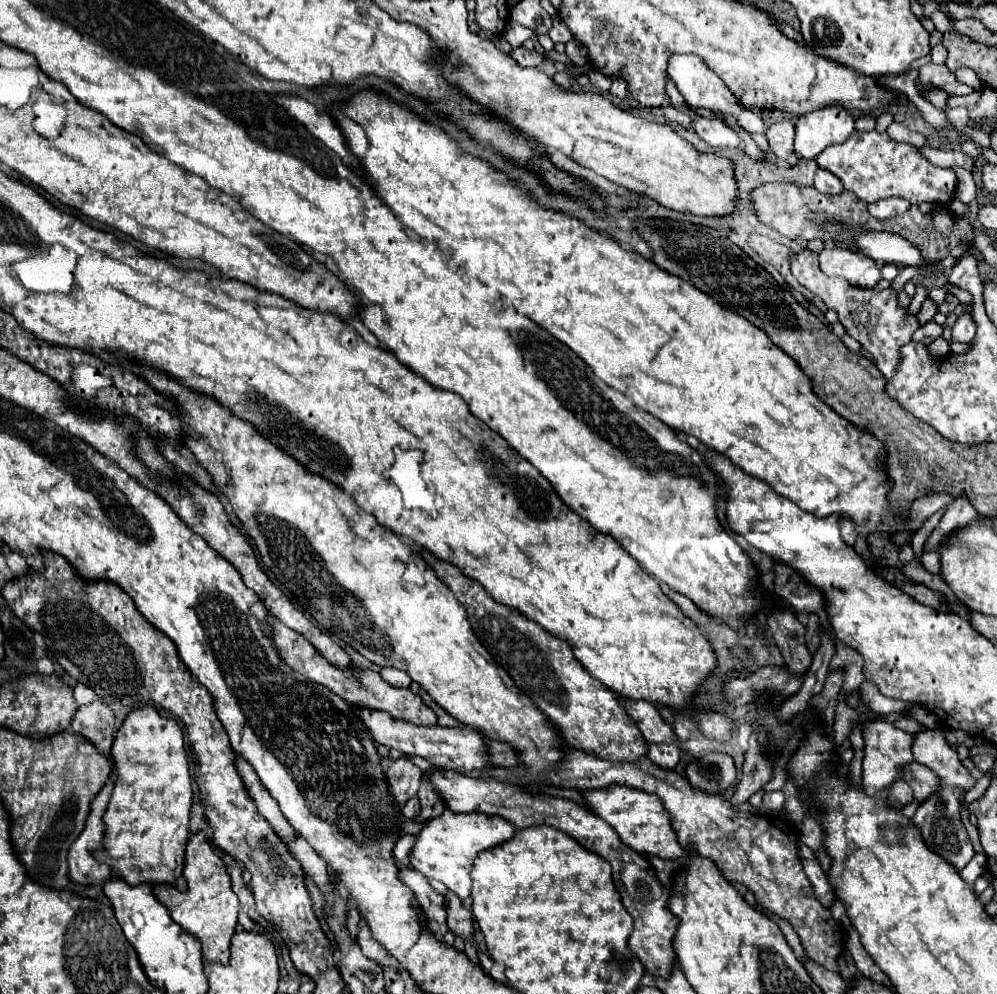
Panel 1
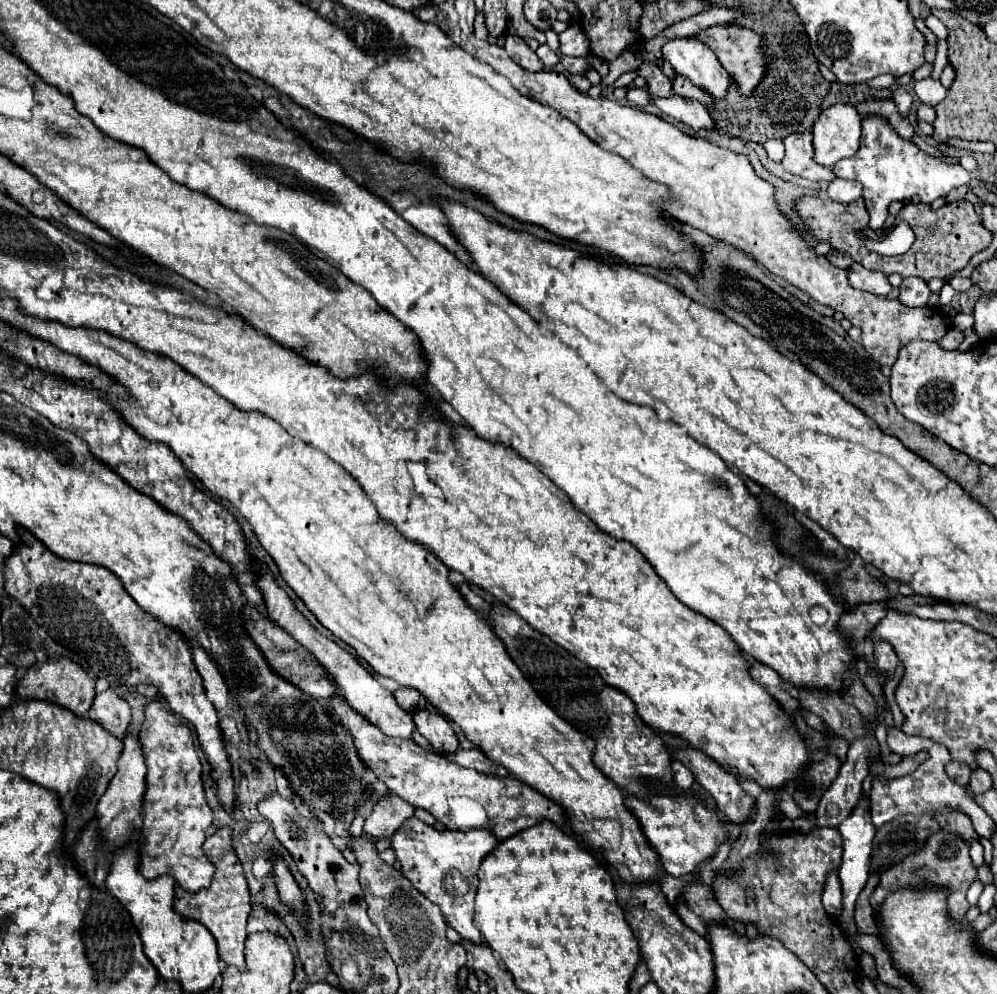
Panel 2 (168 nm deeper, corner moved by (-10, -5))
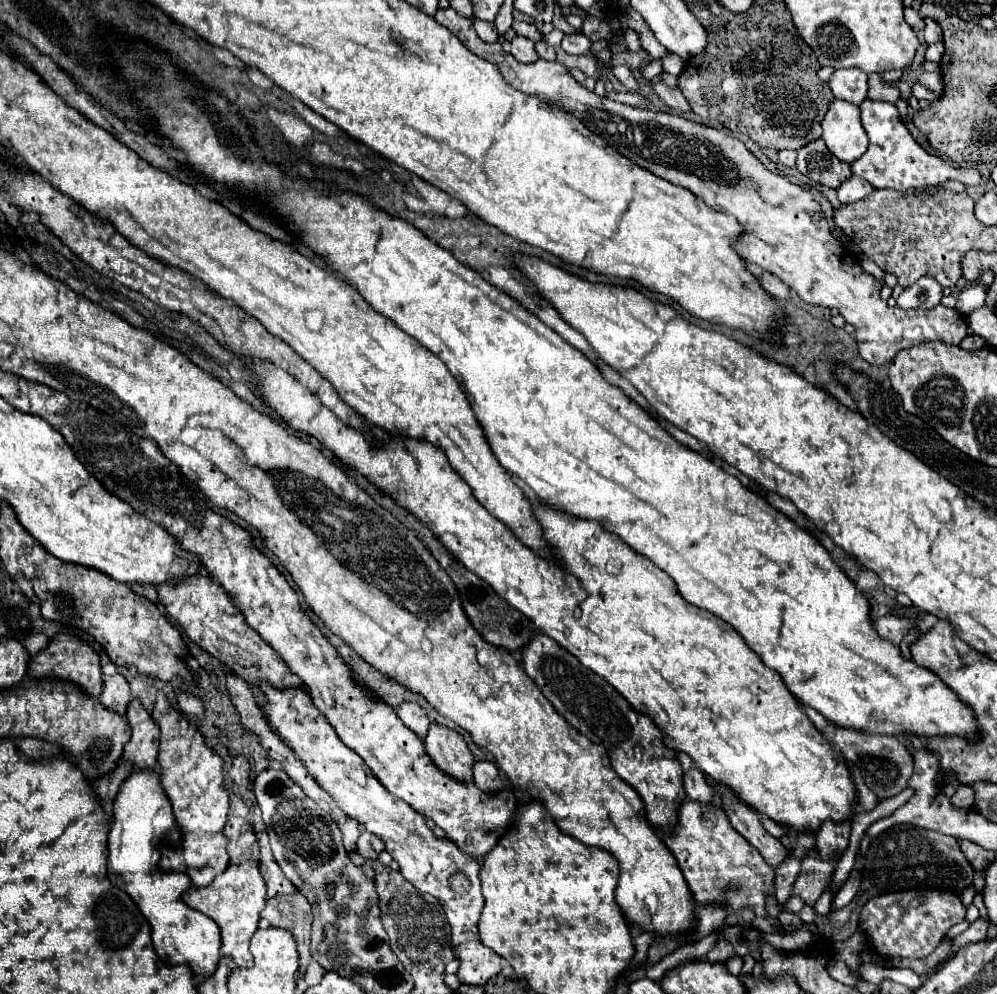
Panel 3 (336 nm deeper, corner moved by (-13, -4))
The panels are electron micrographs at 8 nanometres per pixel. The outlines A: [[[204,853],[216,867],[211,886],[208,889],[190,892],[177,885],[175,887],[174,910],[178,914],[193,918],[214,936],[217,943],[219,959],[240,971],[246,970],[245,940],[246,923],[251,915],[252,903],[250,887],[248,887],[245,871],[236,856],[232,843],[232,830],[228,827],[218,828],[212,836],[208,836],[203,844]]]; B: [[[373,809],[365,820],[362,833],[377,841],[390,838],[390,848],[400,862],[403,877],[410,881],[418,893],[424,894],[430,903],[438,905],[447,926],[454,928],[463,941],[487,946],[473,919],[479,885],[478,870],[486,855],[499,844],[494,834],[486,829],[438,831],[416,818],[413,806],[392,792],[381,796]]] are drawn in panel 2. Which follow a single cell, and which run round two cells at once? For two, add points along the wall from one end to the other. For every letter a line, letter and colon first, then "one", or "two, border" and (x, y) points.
A: one
B: two, border (413, 815), (410, 815), (393, 832), (390, 838)

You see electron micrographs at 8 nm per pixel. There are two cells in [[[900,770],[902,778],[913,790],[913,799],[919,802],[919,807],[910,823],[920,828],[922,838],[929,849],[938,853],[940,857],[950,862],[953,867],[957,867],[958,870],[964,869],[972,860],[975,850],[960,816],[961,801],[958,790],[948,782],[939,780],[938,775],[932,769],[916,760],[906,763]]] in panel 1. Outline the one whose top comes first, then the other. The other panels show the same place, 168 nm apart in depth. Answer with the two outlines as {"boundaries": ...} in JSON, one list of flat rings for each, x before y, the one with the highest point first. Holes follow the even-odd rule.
{"boundaries":[[[913,760,906,763,901,770,901,776,913,790,913,799,917,802,924,801,937,790,939,777,922,763]],[[939,780,937,790,927,799,919,802,919,807,910,823,920,828,922,838,924,838,924,842,926,842,929,849,932,849,934,853,938,853,945,861,950,862,953,867,962,870,972,860,975,850,960,816,961,801,958,793,956,787,944,780]]]}

